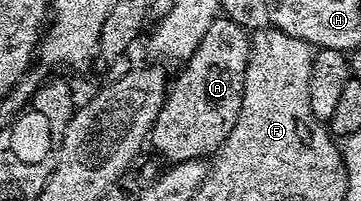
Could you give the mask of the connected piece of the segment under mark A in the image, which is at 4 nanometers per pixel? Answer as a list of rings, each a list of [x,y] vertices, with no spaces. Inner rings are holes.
[[[217,18],[205,30],[205,38],[193,50],[190,58],[178,69],[179,77],[170,81],[167,97],[157,114],[157,122],[151,128],[150,147],[155,147],[171,164],[180,164],[186,160],[202,160],[214,157],[219,147],[229,138],[229,130],[241,114],[241,98],[245,86],[245,66],[251,53],[251,37],[248,29],[226,18]]]

